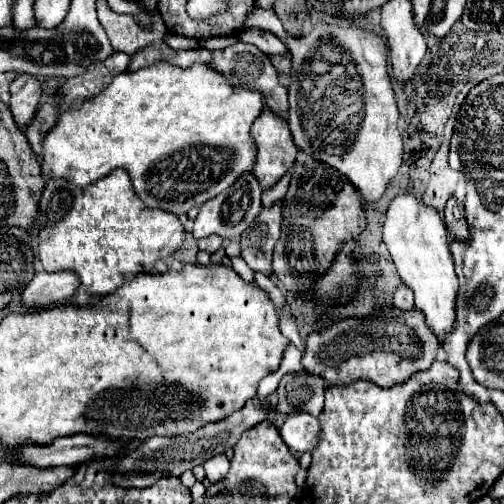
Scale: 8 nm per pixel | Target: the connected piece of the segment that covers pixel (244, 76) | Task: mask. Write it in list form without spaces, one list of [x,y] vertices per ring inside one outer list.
[[[238,41],[236,45],[230,45],[230,47],[222,49],[222,51],[210,51],[208,59],[204,59],[204,61],[208,61],[208,65],[212,65],[214,71],[222,73],[222,75],[234,85],[234,89],[258,91],[258,93],[262,93],[262,97],[268,101],[268,107],[270,107],[274,113],[278,113],[278,115],[282,115],[282,117],[288,115],[286,87],[280,85],[280,81],[278,81],[278,71],[276,71],[274,65],[270,63],[268,55],[262,53],[256,45],[248,45],[248,43]]]

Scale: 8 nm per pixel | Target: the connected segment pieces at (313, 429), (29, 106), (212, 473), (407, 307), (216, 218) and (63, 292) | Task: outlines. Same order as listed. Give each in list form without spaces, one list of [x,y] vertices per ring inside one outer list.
[[[300,413],[286,417],[286,421],[280,427],[280,437],[290,451],[306,453],[316,447],[318,431],[320,431],[318,419],[308,413]]]
[[[20,73],[10,85],[10,111],[14,115],[14,121],[24,127],[30,123],[30,119],[36,113],[36,107],[40,103],[42,87],[34,75]]]
[[[216,455],[216,457],[211,457],[206,461],[212,461],[206,462],[206,465],[204,464],[206,480],[213,484],[226,477],[226,473],[228,473],[228,465],[230,465],[230,461],[226,459],[226,455]]]
[[[400,285],[396,289],[396,293],[394,293],[392,303],[400,311],[412,311],[414,309],[414,293],[412,293],[412,289],[408,289],[406,285]]]
[[[244,173],[240,175],[240,179],[236,179],[236,183],[232,187],[228,187],[224,193],[216,195],[214,199],[206,201],[202,207],[200,207],[200,213],[198,217],[194,219],[194,229],[192,229],[192,235],[196,239],[202,239],[202,237],[208,237],[212,233],[224,237],[224,239],[234,239],[238,237],[248,225],[250,221],[260,213],[260,195],[262,195],[262,187],[260,183],[256,181],[254,173]]]
[[[36,273],[22,291],[22,305],[48,307],[70,299],[78,289],[74,273]]]

